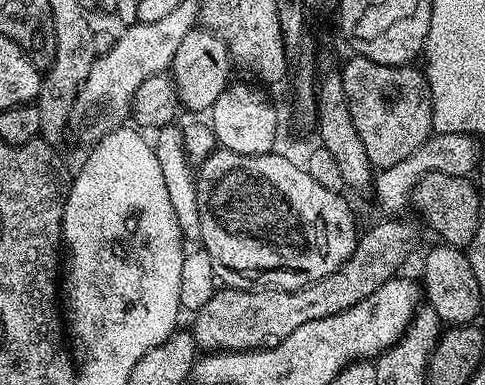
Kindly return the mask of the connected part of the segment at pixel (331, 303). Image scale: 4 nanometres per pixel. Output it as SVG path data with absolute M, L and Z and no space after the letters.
M387 217L384 223L375 223L368 231L364 230L362 234L360 234L359 239L355 242L353 253L343 262L342 267L338 267L333 273L329 273L329 277L321 277L321 281L313 281L309 285L305 285L296 291L242 291L236 287L216 289L213 293L213 297L209 297L209 301L205 301L205 305L201 305L201 309L194 312L193 319L195 319L195 327L193 326L193 334L196 348L203 353L214 353L216 351L261 351L264 347L272 347L281 341L285 341L285 337L289 337L289 333L295 332L299 326L306 325L309 321L321 321L321 317L333 317L345 309L353 309L353 305L357 305L357 301L365 301L365 297L369 297L369 293L377 293L377 289L381 289L381 285L385 285L385 281L396 278L396 276L400 274L399 266L410 257L419 235L420 224L416 220L413 220L413 222L409 219L399 218L403 217Z

